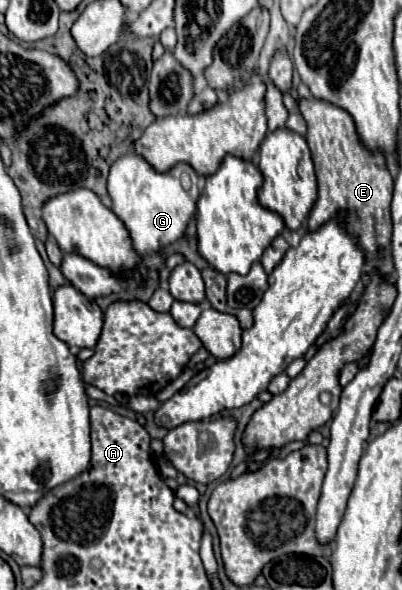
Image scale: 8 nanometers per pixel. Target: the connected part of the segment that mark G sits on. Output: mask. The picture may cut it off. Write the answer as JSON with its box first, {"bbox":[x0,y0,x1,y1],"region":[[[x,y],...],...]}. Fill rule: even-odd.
{"bbox":[108,154,196,256],"region":[[[124,154],[120,160],[112,164],[108,174],[108,196],[112,200],[110,210],[128,228],[132,236],[132,248],[136,248],[136,254],[144,256],[146,252],[158,252],[184,234],[190,218],[196,212],[196,182],[196,172],[186,164],[178,164],[164,174],[156,172],[146,160],[142,160],[136,154]],[[182,174],[188,174],[192,180],[190,192],[186,192],[180,184]]]}

